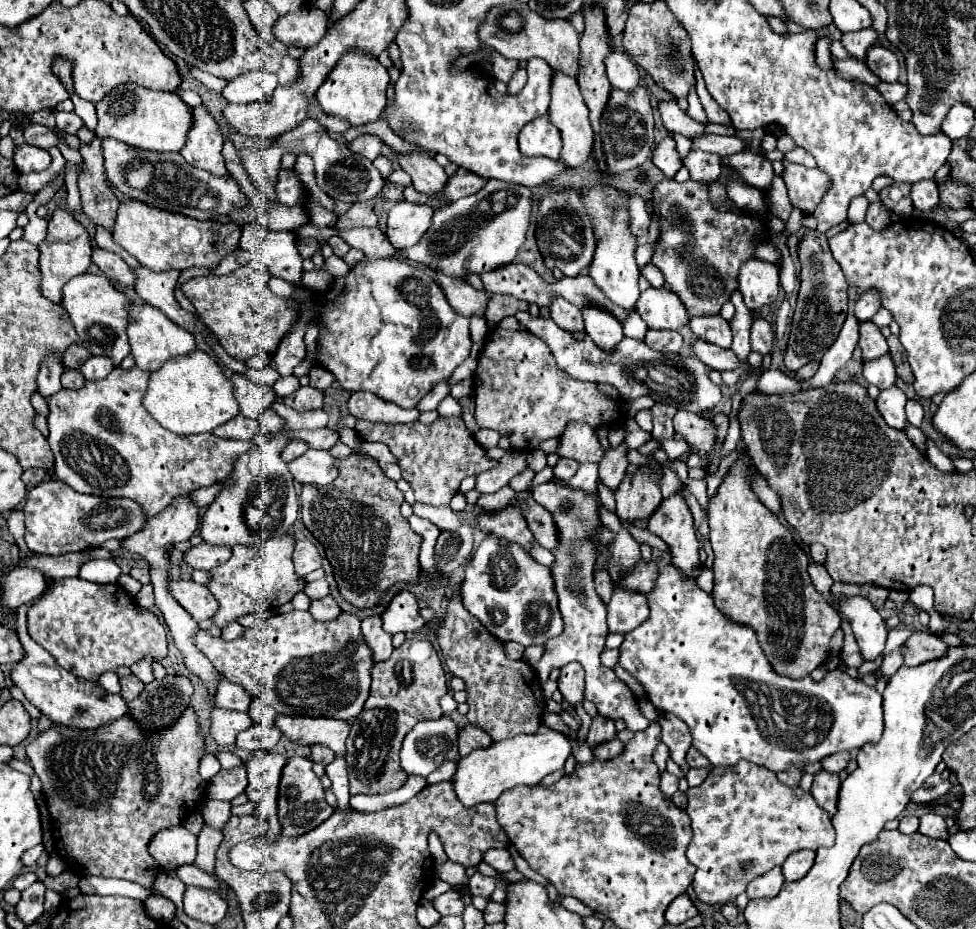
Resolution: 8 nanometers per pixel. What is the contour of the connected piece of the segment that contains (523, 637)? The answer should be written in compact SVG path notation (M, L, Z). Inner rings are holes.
M485 538L465 566L461 596L463 606L503 642L511 640L523 646L545 646L547 640L563 632L563 616L559 612L553 574L525 554L521 546L509 546L509 542Z

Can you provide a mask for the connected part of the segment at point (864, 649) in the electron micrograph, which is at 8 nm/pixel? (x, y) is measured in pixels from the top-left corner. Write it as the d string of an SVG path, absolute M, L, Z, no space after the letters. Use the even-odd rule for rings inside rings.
M833 596L837 612L851 624L855 640L865 660L873 660L883 654L887 626L877 608L863 596Z

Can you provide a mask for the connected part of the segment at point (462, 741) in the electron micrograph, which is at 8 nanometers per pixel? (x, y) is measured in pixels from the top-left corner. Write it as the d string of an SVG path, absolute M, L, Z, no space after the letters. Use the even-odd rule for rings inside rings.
M467 724L465 728L461 728L461 734L459 734L459 756L465 758L465 756L469 756L469 752L487 748L491 744L493 744L493 740L489 738L489 734L485 734L481 728L477 728L473 724Z

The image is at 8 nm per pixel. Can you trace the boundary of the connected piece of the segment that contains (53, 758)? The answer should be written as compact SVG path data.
M189 706L171 726L157 732L143 730L129 714L107 726L85 732L51 726L33 742L29 742L25 750L43 782L55 846L67 868L77 876L95 874L105 878L131 880L157 894L153 890L153 882L157 880L161 866L149 854L149 842L159 830L183 824L187 810L189 814L197 812L207 790L207 780L203 780L199 774L199 762L207 754L207 744L193 706Z

